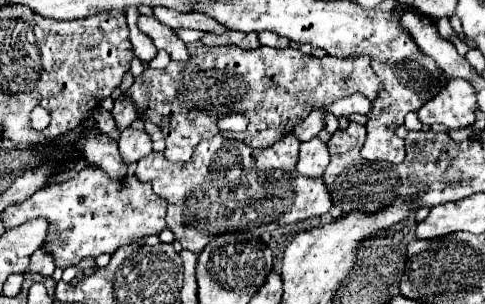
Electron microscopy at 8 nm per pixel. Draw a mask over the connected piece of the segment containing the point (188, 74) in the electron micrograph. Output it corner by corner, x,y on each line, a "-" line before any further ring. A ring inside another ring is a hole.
199,41
187,43
189,49
189,61
171,61
165,69
151,69
147,67
139,77
135,77
133,85
123,93
123,99
129,99
135,105
135,113
139,121
153,121
157,123
165,133
165,157
169,161
189,161
193,155
193,149
199,141
209,139
219,131
217,123
227,113
247,113
249,127
241,133
229,133
223,131
227,137
235,137
251,147
263,147
273,145
273,141
279,141
287,133
293,131
297,123
301,123
313,109
317,107
329,107
337,99
349,97
353,93
361,93
367,99
375,99
381,91
381,81
375,77
369,61
369,55
359,57
313,57
305,55
299,49
287,47
287,49
271,49
271,47
259,47
253,51
243,51
235,45
227,47
207,47
-
163,117
169,119
169,123
163,123

